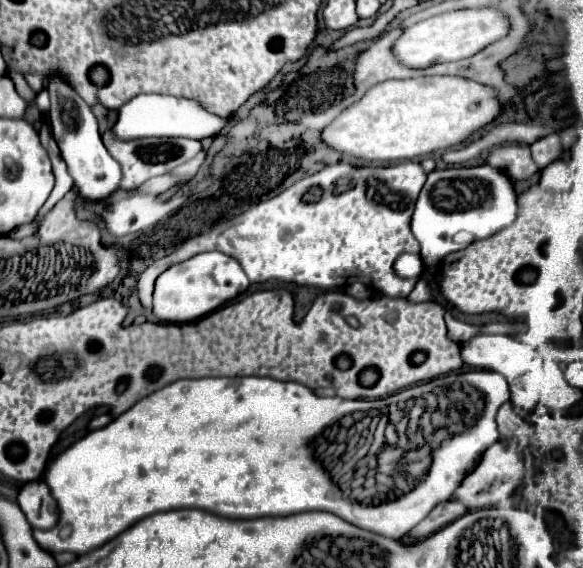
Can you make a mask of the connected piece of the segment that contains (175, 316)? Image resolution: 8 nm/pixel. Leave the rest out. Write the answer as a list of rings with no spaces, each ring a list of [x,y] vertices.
[[[203,252],[191,260],[171,266],[157,278],[153,292],[153,314],[161,322],[193,322],[237,298],[247,288],[249,278],[235,258],[221,252]]]

